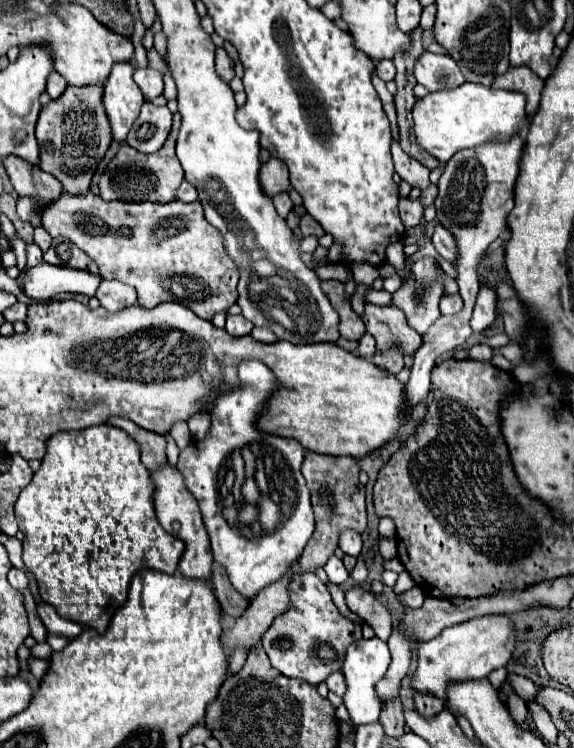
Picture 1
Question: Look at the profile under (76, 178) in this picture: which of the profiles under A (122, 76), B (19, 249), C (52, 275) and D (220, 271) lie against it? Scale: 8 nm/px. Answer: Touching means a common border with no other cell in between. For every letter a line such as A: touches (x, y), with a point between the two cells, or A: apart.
A: touches (106, 113)
B: apart
C: apart
D: touches (75, 194)

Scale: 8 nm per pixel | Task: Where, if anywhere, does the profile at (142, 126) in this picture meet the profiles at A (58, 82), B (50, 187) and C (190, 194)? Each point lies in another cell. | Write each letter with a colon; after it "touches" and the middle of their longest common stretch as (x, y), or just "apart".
A: apart
B: apart
C: apart

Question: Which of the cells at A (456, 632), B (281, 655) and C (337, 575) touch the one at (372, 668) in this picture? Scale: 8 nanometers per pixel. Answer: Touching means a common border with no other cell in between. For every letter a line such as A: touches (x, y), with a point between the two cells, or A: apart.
A: apart
B: touches (346, 652)
C: apart

